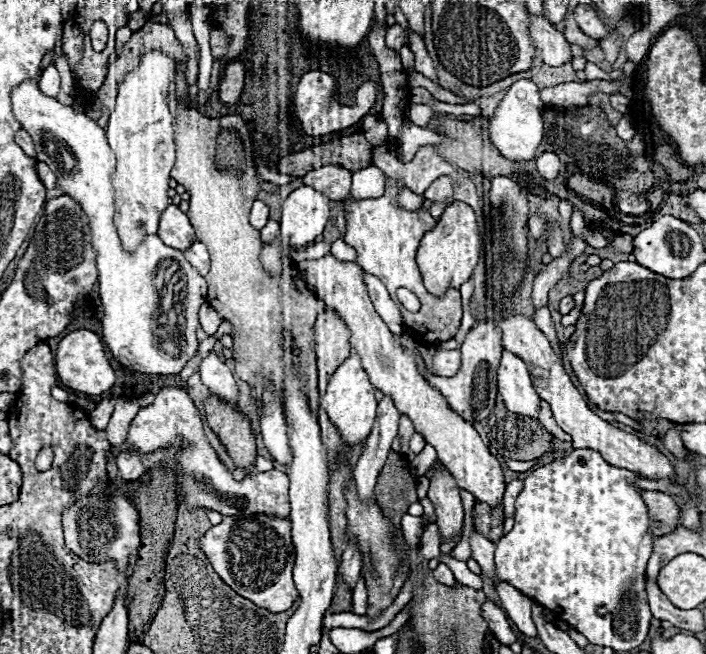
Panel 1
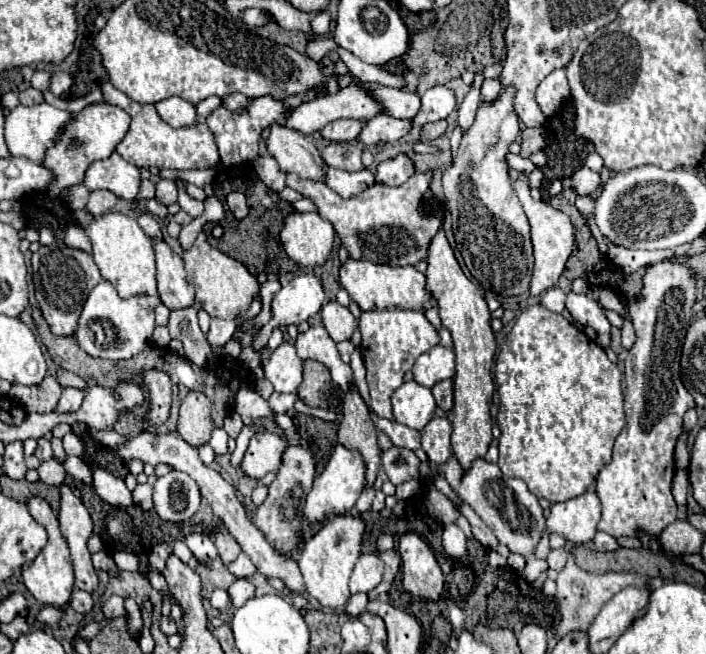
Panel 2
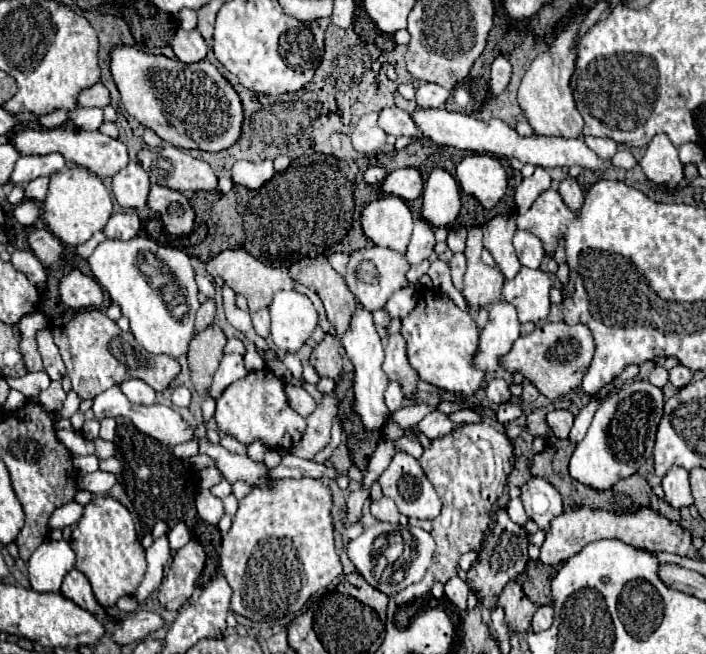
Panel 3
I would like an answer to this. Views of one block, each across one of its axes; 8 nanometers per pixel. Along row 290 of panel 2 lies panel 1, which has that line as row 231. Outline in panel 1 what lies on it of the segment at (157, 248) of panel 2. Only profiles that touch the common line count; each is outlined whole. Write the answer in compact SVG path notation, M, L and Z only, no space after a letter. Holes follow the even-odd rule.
M174 204L162 212L158 236L162 242L166 242L166 246L172 246L176 250L188 250L196 242L194 228L190 226L186 214Z

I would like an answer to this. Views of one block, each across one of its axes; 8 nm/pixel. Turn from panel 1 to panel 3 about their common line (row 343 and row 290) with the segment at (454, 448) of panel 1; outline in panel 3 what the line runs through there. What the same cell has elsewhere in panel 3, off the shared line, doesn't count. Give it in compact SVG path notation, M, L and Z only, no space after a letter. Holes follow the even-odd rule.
M372 246L372 248L362 248L362 250L356 250L350 254L350 262L346 264L344 280L350 288L350 292L356 296L356 300L366 310L372 312L372 310L380 310L392 292L408 286L406 270L408 270L408 262L404 260L402 254L398 254L390 248Z

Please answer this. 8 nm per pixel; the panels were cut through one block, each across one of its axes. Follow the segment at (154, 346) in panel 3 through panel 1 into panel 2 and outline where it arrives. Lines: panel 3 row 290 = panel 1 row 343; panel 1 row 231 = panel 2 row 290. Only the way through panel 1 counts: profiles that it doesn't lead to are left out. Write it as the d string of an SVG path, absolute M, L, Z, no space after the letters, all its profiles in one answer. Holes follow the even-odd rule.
M102 280L98 286L92 288L82 308L74 338L78 340L80 348L86 350L90 356L108 360L128 360L138 352L142 352L152 342L154 308L158 302L160 302L158 296L148 294L138 294L134 298L122 300L116 288L110 282Z

